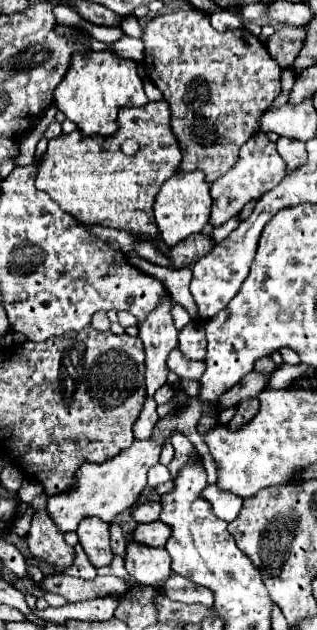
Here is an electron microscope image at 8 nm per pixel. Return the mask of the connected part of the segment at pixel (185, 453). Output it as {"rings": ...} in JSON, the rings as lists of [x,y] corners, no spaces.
{"rings":[[[173,432],[171,434],[171,444],[175,448],[175,458],[173,462],[169,464],[169,470],[171,474],[175,476],[177,474],[177,468],[181,468],[181,464],[185,464],[185,460],[189,460],[189,452],[195,452],[193,444],[189,442],[187,436],[183,436],[181,432]]]}

